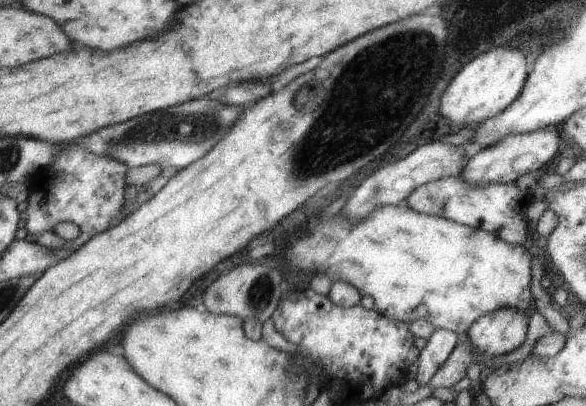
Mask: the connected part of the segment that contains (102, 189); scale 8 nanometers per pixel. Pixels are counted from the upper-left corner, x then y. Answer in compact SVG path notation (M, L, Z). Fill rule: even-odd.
M77 144L59 152L53 164L29 183L31 194L25 222L29 239L52 250L76 251L96 234L115 226L125 216L123 193L129 169L123 162L107 155L95 156Z

